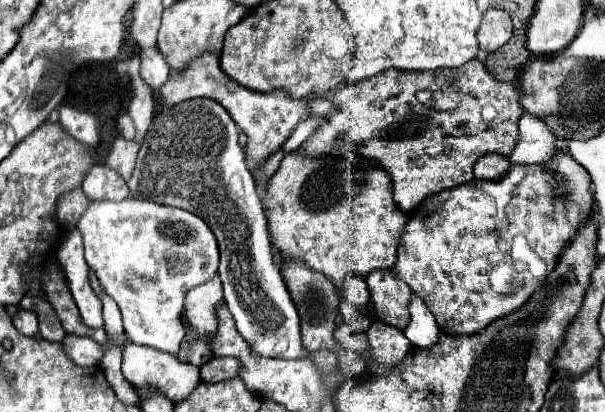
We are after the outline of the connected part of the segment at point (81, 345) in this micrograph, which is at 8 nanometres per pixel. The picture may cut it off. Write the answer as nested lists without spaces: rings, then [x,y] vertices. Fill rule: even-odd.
[[[66,335],[62,345],[68,351],[68,355],[76,361],[76,365],[80,365],[80,367],[98,365],[102,361],[102,347],[90,337]]]

